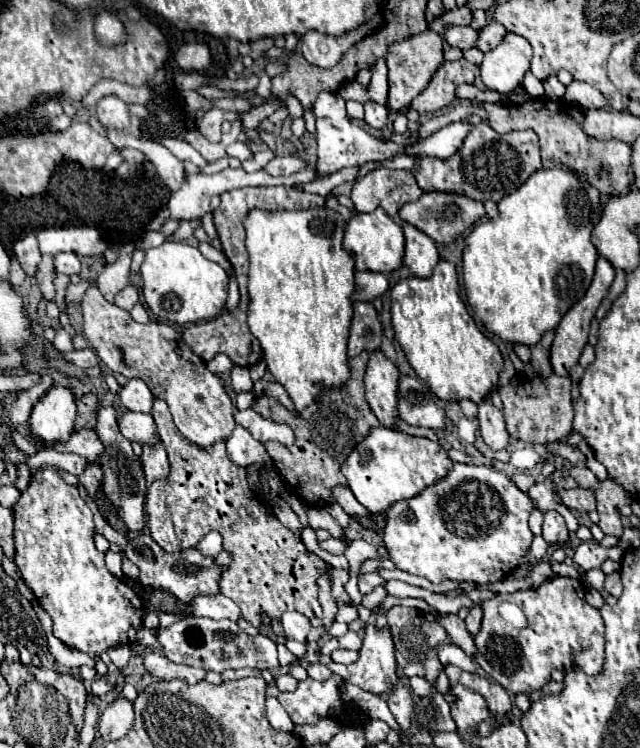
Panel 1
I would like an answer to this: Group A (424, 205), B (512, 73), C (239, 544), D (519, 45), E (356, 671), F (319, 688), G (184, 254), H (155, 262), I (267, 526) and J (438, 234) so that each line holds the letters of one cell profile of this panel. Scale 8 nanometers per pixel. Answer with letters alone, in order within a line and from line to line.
A J
B D
C I
E
F
G H

